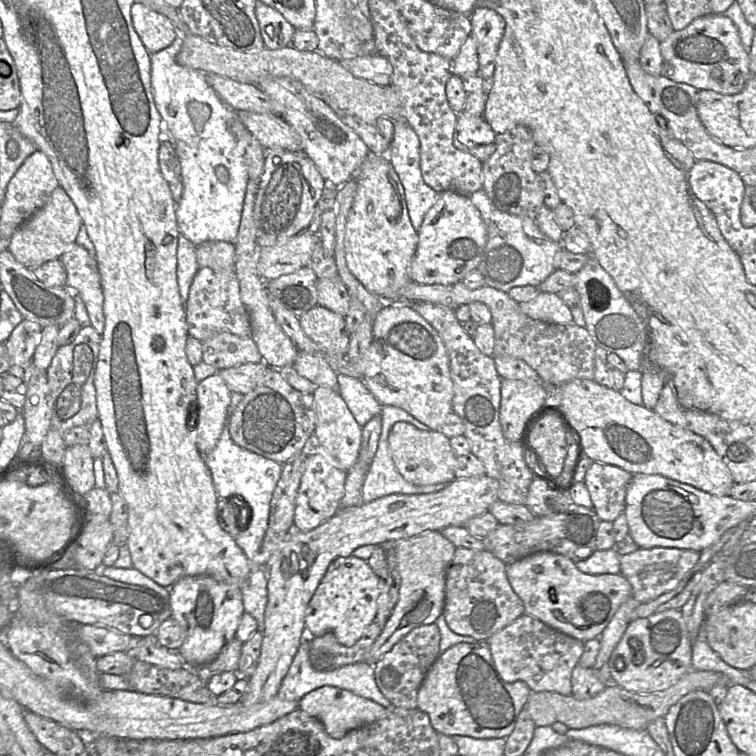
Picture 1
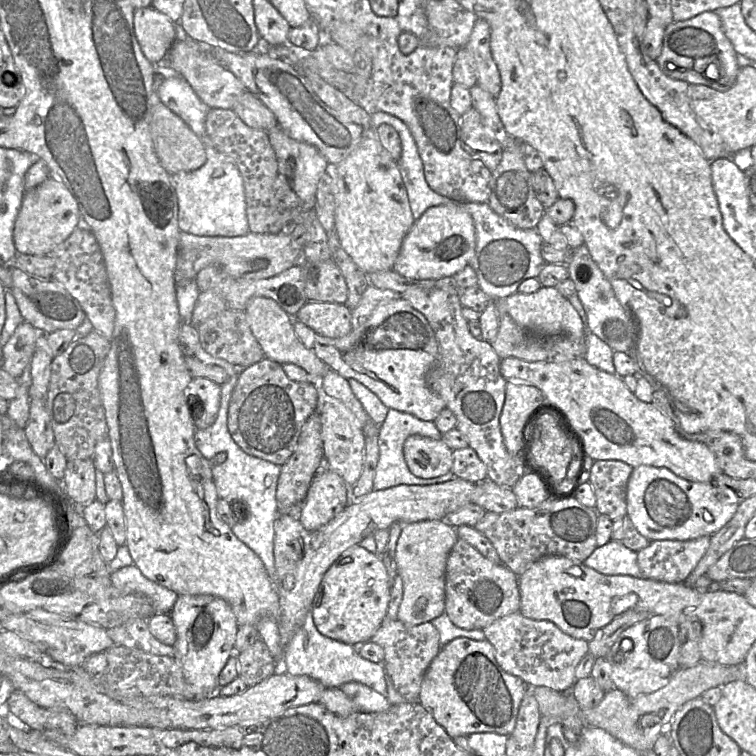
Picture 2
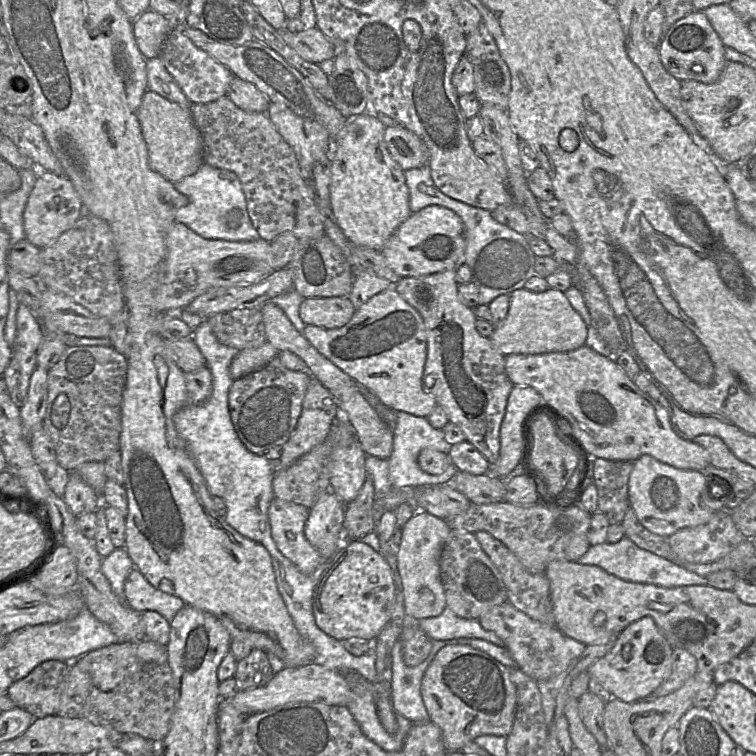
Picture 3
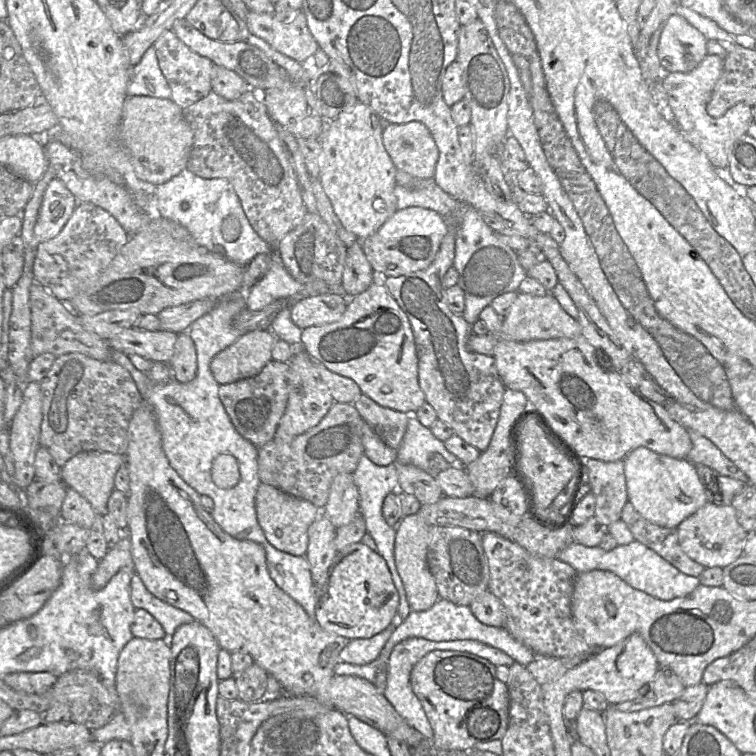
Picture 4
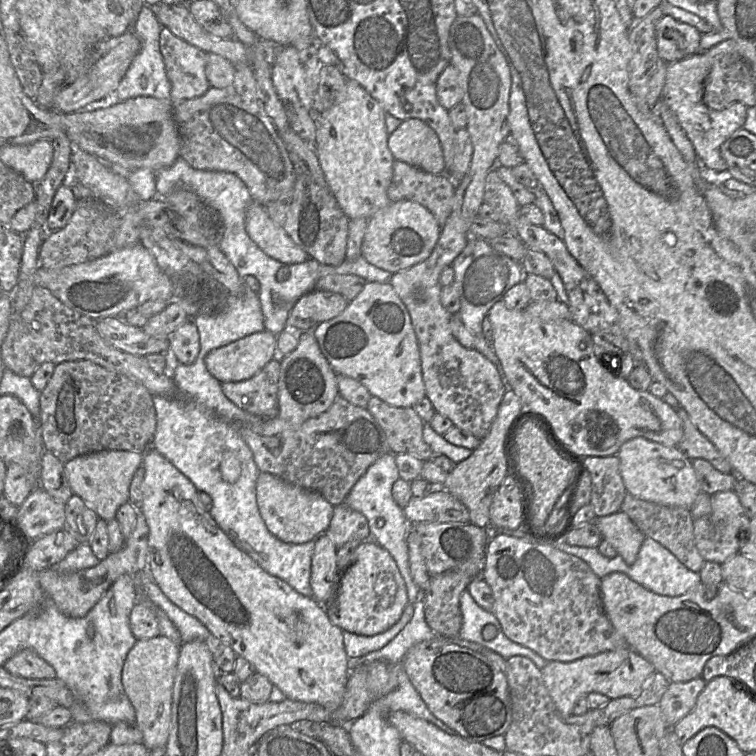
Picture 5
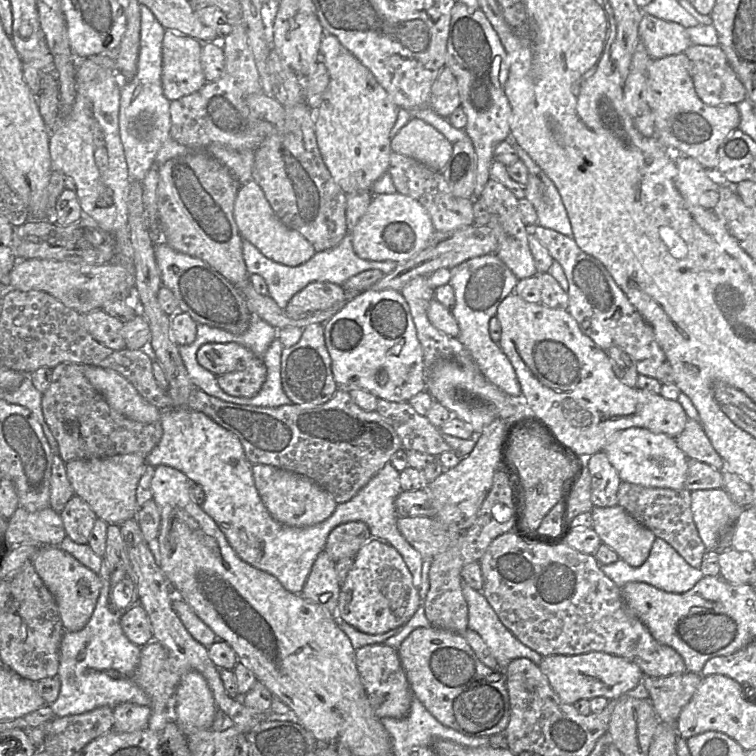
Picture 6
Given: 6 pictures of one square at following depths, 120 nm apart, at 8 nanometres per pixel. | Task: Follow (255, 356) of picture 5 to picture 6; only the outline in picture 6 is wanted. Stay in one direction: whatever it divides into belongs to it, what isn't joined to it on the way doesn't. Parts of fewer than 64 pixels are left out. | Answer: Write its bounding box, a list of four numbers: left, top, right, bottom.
[196,343,255,376]

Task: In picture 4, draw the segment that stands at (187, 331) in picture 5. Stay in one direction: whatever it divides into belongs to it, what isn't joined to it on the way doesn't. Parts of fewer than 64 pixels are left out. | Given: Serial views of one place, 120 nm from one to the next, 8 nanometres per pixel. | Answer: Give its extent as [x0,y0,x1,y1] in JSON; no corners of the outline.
[170,332,197,383]

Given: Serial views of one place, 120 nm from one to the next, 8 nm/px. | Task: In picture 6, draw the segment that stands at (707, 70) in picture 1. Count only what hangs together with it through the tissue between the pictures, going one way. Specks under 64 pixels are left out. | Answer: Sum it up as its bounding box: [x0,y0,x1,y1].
[638,14,692,59]

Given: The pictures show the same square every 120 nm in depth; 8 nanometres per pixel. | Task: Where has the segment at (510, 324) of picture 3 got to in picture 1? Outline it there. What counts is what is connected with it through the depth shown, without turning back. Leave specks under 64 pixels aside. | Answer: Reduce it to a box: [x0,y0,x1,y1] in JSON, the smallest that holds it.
[520,291,571,324]

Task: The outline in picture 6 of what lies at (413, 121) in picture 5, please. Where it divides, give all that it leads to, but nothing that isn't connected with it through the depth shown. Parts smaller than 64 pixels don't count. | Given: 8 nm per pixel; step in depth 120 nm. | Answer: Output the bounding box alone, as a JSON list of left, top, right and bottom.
[390,118,452,172]

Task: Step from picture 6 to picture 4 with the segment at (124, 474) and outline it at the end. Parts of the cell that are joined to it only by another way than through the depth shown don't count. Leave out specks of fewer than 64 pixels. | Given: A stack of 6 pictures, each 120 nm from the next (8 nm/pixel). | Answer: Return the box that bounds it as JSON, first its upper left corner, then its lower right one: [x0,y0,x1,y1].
[61,452,125,515]

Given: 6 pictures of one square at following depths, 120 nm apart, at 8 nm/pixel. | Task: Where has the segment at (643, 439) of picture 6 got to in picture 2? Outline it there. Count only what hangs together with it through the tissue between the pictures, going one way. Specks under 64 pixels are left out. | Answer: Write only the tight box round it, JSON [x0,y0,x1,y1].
[626,465,740,541]

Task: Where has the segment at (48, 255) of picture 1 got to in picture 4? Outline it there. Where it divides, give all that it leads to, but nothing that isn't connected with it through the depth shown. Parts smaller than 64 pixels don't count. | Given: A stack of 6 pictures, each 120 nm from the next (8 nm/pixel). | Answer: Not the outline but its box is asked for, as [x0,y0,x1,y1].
[34,177,79,242]

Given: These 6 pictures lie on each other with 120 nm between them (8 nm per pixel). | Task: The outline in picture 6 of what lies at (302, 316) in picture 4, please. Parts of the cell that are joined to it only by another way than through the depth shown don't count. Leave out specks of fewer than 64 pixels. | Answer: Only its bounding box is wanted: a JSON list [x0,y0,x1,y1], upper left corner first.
[284,282,345,317]

